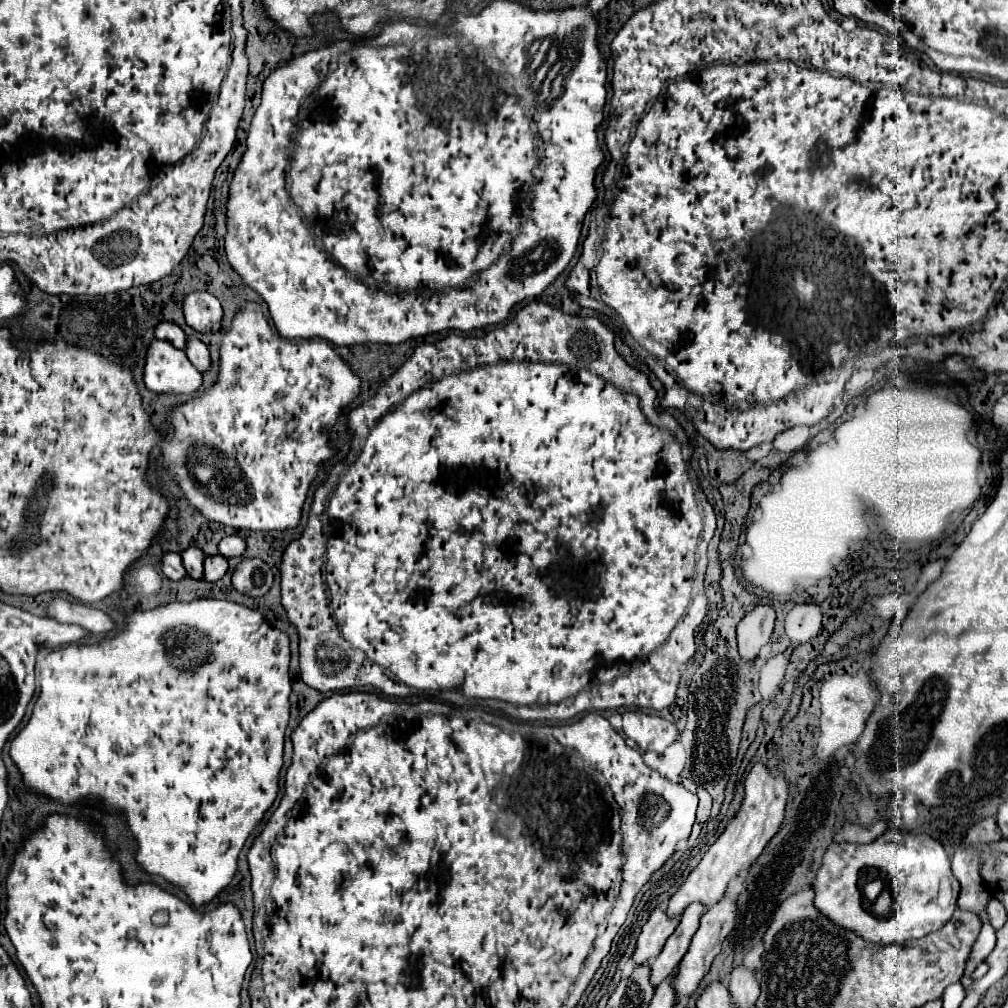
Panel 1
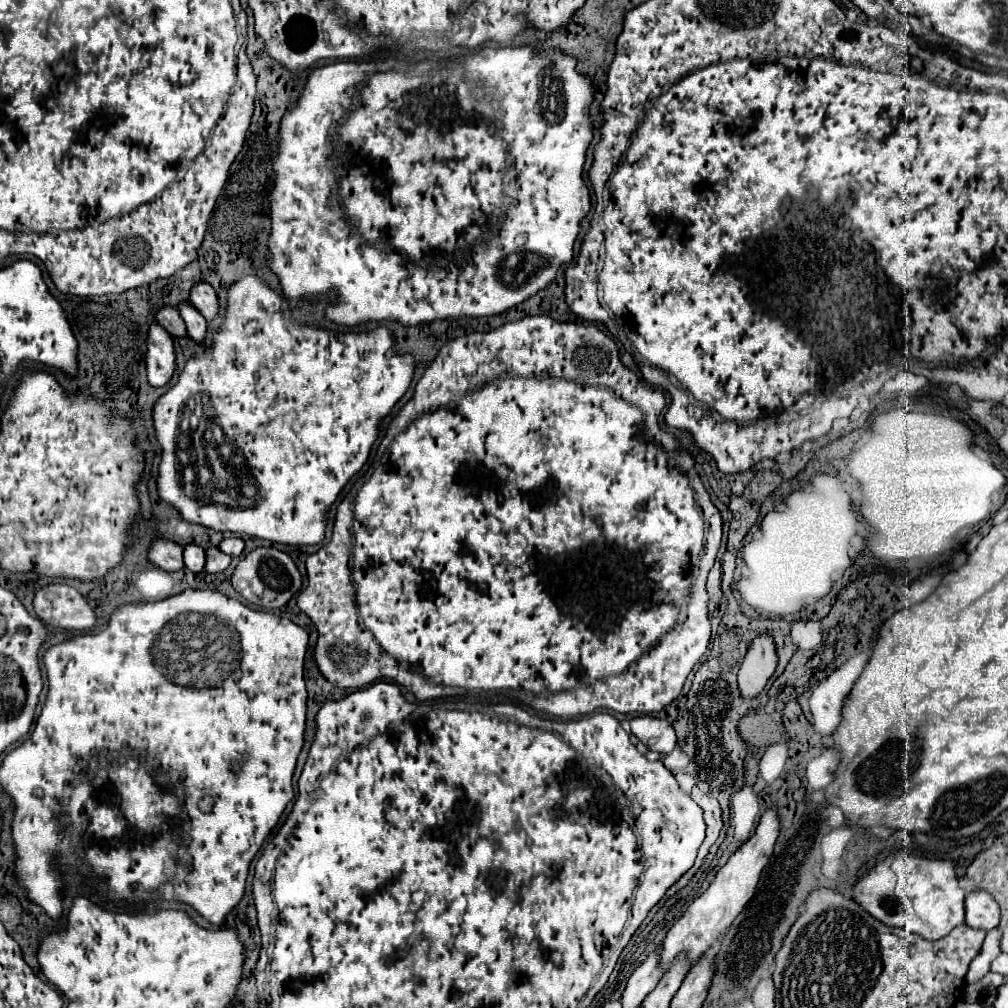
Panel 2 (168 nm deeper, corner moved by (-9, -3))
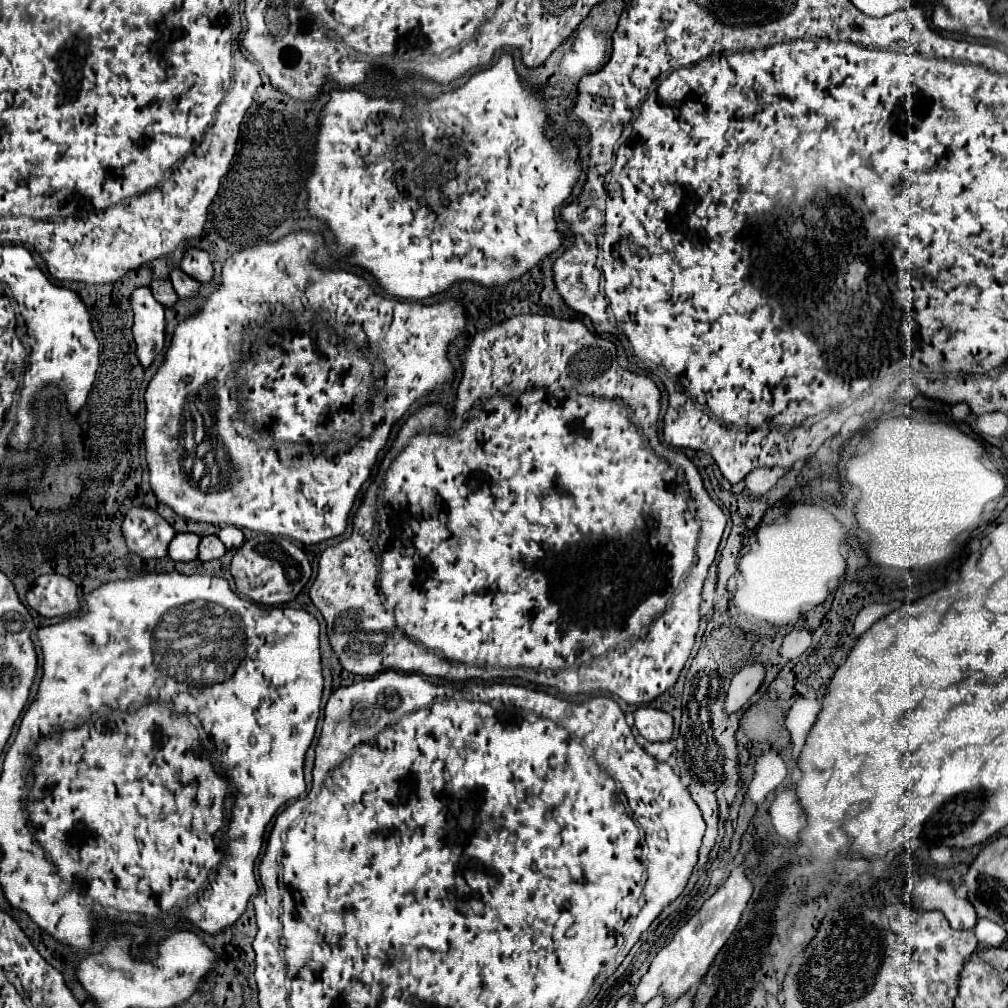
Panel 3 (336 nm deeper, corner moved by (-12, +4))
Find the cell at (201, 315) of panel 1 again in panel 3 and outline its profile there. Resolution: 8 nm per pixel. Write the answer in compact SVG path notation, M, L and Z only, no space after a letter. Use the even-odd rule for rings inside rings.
M188 249L184 253L182 271L188 273L198 283L212 283L212 279L214 279L214 269L212 269L210 257L208 257L208 253L204 253L200 249Z

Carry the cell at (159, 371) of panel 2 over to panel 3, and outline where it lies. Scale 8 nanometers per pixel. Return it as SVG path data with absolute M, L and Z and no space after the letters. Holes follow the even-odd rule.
M140 287L132 293L132 309L134 309L134 327L132 335L136 341L136 355L144 369L148 369L156 355L164 349L166 339L166 321L164 307L152 297L150 289Z

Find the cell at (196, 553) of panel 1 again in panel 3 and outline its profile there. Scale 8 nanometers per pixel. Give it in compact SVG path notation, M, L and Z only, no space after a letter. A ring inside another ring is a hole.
M178 533L170 547L168 547L168 555L172 561L196 561L198 559L198 545L200 545L200 535L196 533Z

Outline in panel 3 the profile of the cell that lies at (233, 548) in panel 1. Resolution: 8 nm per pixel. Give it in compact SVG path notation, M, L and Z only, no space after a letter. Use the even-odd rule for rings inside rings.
M226 525L218 531L218 537L220 541L226 545L226 549L238 549L242 543L244 543L244 535L240 529L232 527L232 525Z

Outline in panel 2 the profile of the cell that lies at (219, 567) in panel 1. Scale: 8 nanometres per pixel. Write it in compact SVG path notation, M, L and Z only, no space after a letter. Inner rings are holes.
M215 546L207 548L207 550L205 550L205 554L207 554L205 572L211 572L211 574L223 572L223 570L229 566L229 562L231 562L231 558L229 558L229 556L225 556L225 554L223 554L219 548L215 548Z

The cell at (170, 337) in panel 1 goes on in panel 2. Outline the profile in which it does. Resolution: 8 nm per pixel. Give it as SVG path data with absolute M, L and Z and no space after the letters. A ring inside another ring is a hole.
M163 306L163 308L159 308L155 318L157 318L157 322L159 322L171 336L177 336L177 338L187 336L185 322L181 320L179 312L177 312L173 306Z

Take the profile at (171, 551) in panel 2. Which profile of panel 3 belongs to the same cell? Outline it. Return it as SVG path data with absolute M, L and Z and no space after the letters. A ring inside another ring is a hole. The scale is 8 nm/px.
M134 507L128 511L122 523L122 533L130 551L142 559L166 557L168 545L176 535L174 527L166 519L146 507Z

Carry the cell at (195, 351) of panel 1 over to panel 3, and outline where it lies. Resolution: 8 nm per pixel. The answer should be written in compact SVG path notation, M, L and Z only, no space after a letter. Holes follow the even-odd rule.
M174 269L174 271L170 273L170 281L172 281L174 291L178 293L180 299L190 299L190 297L194 297L194 295L200 291L200 283L194 281L192 277L188 277L188 275L186 275L184 271L180 271L180 269Z

